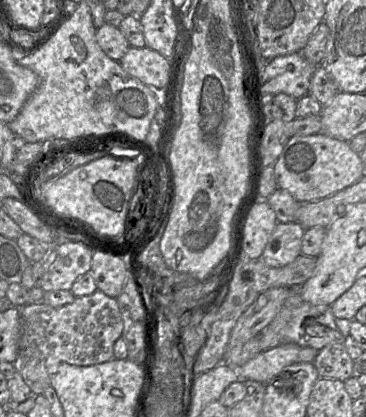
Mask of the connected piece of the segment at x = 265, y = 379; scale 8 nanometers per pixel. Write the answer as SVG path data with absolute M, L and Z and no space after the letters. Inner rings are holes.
M284 343L259 352L240 368L239 377L267 384L288 365L302 362L313 363L319 350L295 343Z

